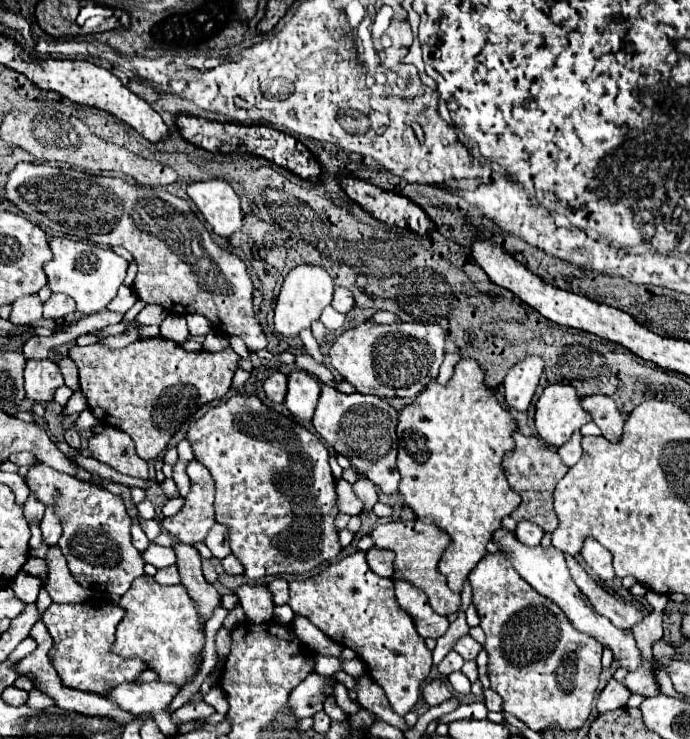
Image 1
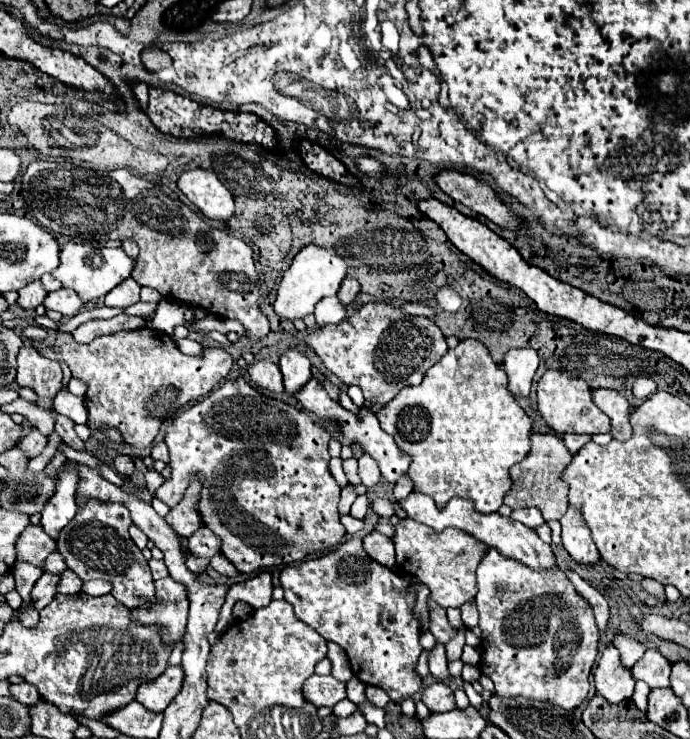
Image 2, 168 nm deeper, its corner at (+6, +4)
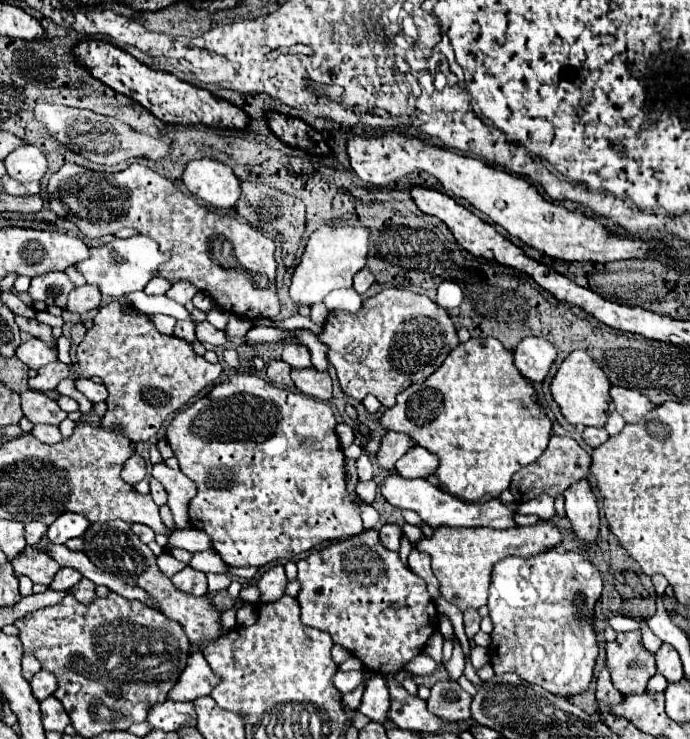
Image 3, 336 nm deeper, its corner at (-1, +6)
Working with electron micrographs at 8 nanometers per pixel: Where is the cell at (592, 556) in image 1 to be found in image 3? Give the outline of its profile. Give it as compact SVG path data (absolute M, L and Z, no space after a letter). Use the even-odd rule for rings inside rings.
M578 480L564 492L566 498L566 516L572 522L574 534L580 542L592 544L598 536L600 516L598 516L598 502L588 484L588 480Z

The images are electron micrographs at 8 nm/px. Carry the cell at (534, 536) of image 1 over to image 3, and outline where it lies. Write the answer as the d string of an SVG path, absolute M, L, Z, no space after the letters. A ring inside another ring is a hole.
M538 496L538 498L530 500L530 502L520 504L518 512L520 512L520 514L536 514L536 516L542 518L542 520L552 520L552 518L556 516L554 498L552 498L552 496L550 496L550 498L548 498L548 496Z

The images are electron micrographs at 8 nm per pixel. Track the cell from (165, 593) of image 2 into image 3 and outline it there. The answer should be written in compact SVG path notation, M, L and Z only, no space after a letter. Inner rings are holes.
M186 566L182 572L174 574L172 582L174 582L174 586L178 590L194 594L194 596L202 596L202 594L208 592L208 588L206 588L206 574L194 570L192 566Z

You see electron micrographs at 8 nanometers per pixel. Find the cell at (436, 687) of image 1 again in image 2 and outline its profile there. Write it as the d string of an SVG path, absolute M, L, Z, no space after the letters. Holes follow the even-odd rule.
M435 682L435 684L429 684L425 690L423 690L423 696L421 696L423 704L431 710L431 712L449 712L455 708L455 700L453 700L453 690L443 684L443 682Z

